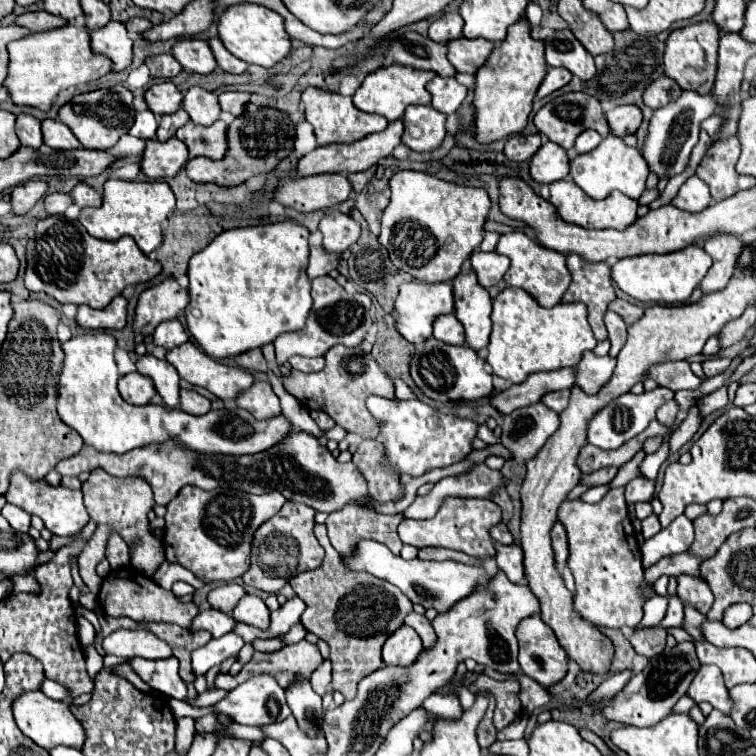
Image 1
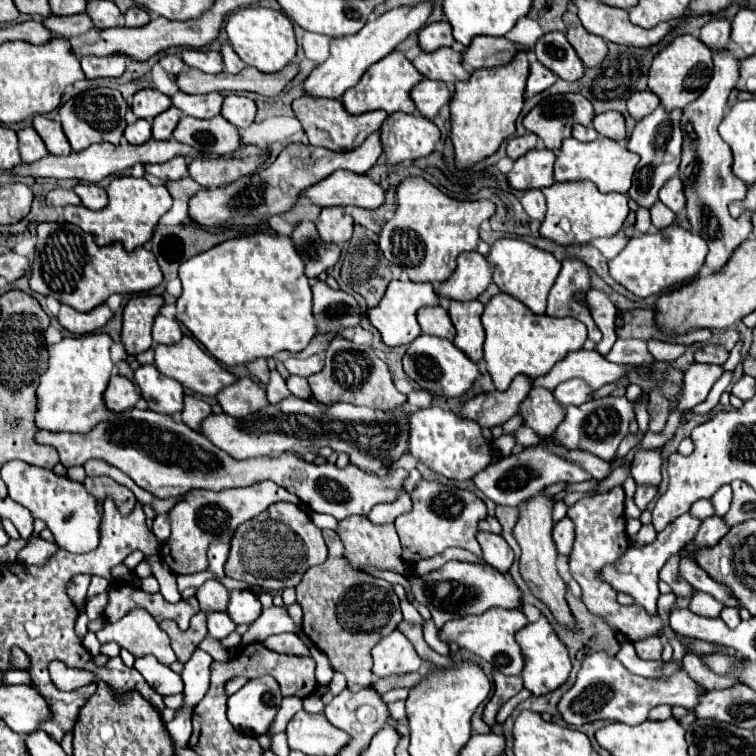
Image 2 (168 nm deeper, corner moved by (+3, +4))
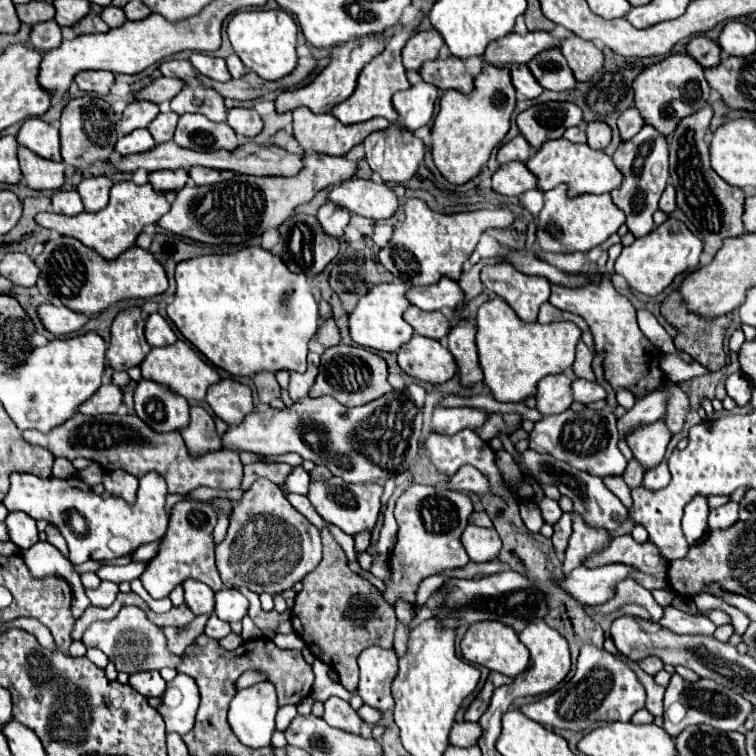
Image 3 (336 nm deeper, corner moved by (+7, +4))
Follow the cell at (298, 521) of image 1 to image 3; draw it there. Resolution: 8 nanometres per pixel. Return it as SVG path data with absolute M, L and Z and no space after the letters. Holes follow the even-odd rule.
M259 478L253 482L251 490L247 490L241 496L241 500L235 504L231 512L231 524L229 524L227 536L223 542L215 546L215 562L225 588L245 586L255 594L267 592L271 596L279 596L281 592L293 588L295 582L303 580L321 562L319 530L289 504L289 500L285 498L279 486L275 486L267 478Z

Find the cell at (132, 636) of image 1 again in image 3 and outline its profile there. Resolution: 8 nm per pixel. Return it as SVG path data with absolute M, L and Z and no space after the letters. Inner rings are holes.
M125 606L121 612L109 620L109 622L93 622L81 642L87 648L99 648L101 652L107 654L107 658L115 664L117 672L151 672L151 670L161 670L161 668L175 668L181 658L169 652L167 648L167 638L159 626L149 622L147 614L137 608L137 606Z

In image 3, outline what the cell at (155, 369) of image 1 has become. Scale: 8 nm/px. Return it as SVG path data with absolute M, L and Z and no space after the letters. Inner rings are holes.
M141 380L135 390L135 414L153 432L183 430L189 424L189 402L173 396L167 388Z

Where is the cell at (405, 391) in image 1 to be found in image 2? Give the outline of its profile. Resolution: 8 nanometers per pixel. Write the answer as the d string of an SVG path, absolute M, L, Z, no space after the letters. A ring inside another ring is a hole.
M423 389L413 390L411 394L407 394L407 398L411 408L425 408L425 406L431 406L433 401L432 394Z

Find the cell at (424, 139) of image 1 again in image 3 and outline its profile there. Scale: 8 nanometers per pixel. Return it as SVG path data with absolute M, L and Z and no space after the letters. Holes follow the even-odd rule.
M391 126L365 140L365 160L383 182L407 182L423 162L425 146L411 132Z

